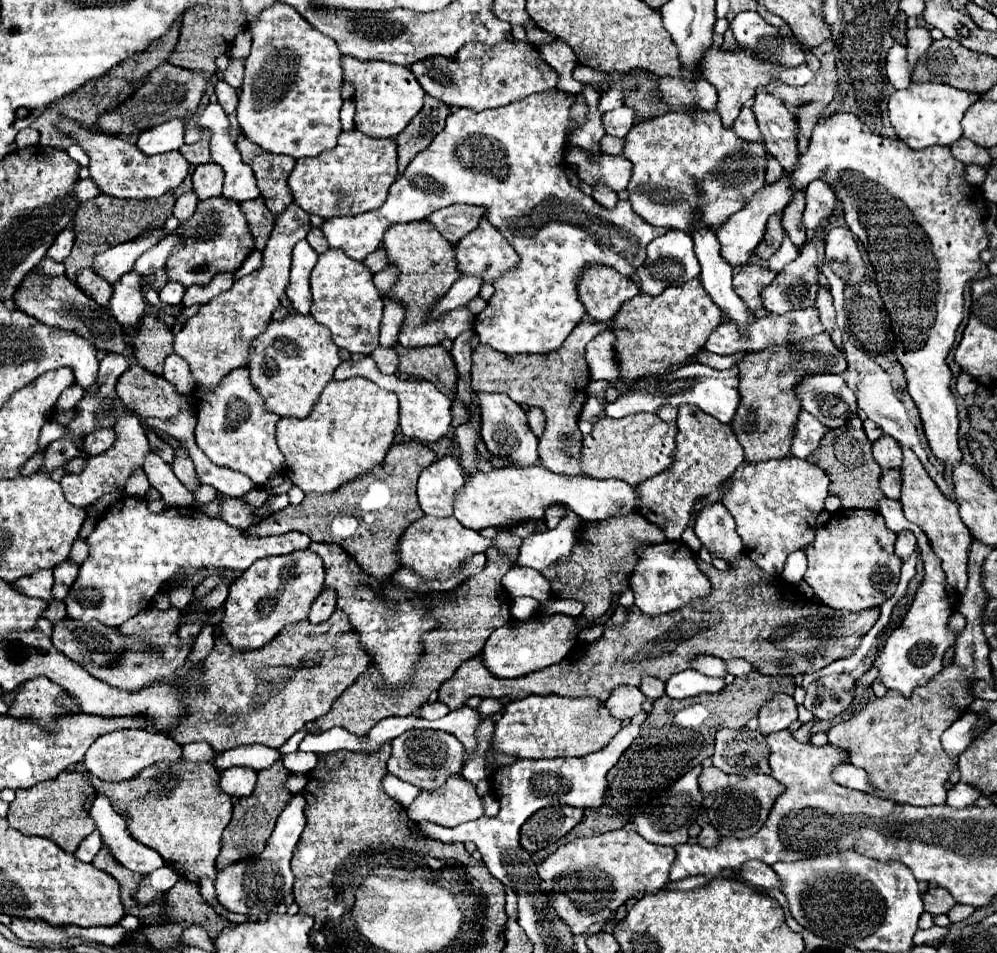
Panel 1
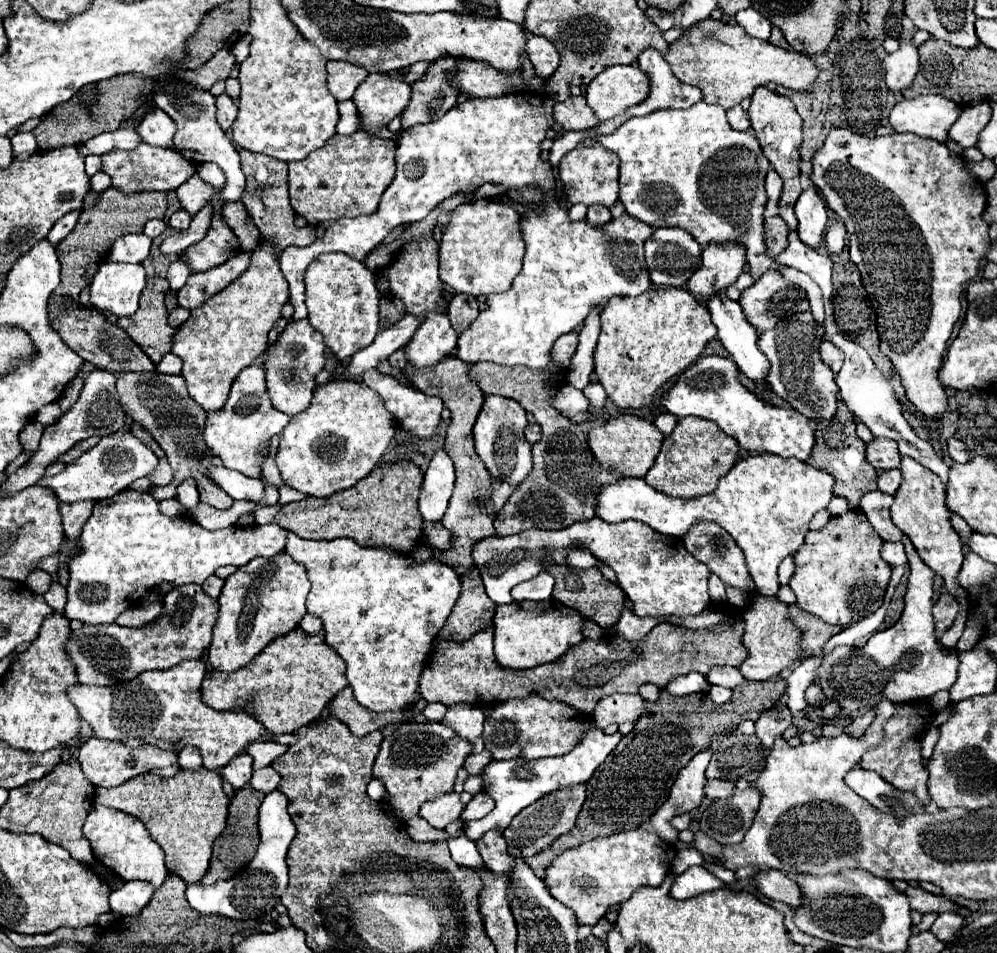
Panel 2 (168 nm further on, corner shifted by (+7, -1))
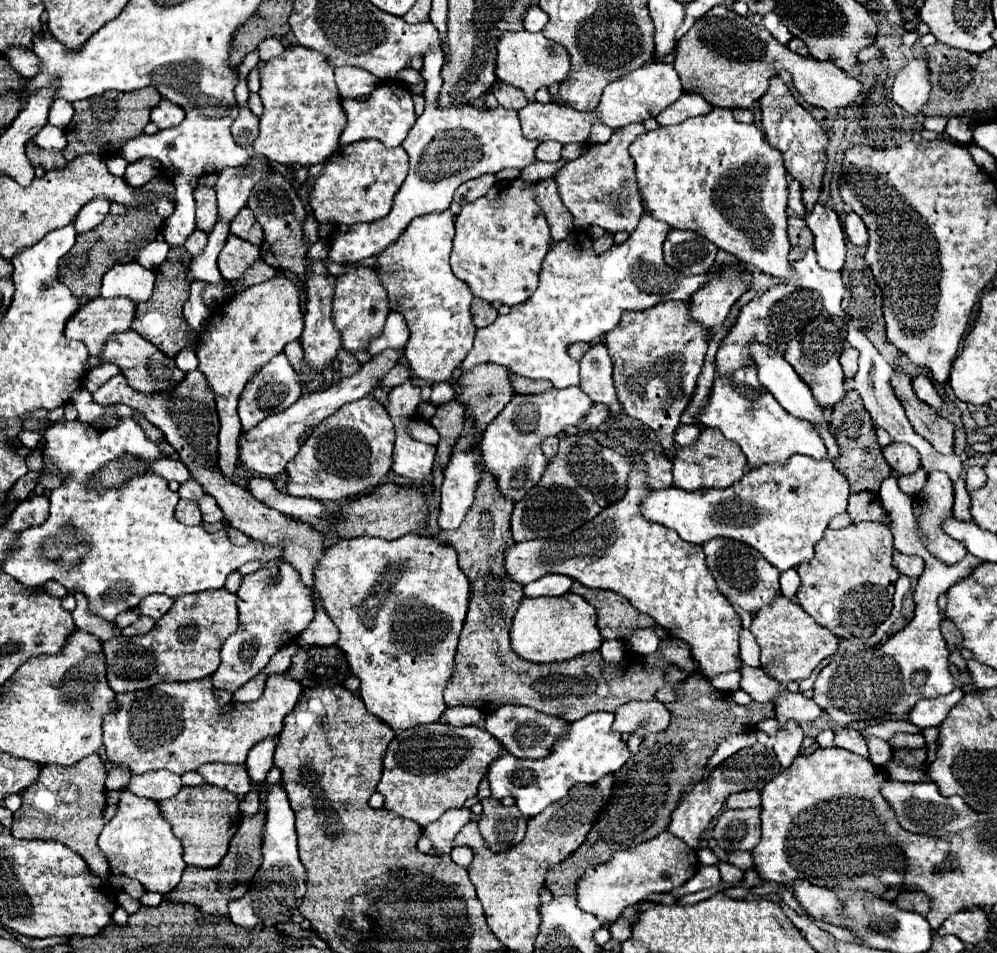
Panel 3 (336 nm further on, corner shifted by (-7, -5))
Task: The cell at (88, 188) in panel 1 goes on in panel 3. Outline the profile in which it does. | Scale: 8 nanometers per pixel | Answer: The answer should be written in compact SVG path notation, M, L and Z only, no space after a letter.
M145 158L145 160L129 164L123 174L123 180L127 180L127 184L131 184L133 188L139 188L139 186L147 184L153 176L157 176L159 168L161 168L161 164L157 160Z

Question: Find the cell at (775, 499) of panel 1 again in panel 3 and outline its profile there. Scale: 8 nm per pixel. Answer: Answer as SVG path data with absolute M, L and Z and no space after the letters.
M791 456L785 464L765 464L759 468L751 468L743 474L739 482L725 490L695 490L685 492L679 488L663 488L663 490L651 490L645 500L641 502L639 510L643 518L663 524L665 528L675 530L683 540L691 544L703 544L715 536L727 536L737 538L765 556L765 560L775 566L779 572L785 572L789 568L799 566L803 560L809 560L813 556L815 544L823 538L823 532L827 530L827 524L833 516L847 510L847 498L849 498L849 482L847 478L833 466L831 460L813 460L809 456Z

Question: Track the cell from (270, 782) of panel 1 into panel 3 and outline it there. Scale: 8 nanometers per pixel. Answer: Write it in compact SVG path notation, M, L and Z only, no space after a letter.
M257 812L255 816L243 816L241 824L231 840L229 852L225 854L225 858L219 862L219 866L215 868L195 868L195 866L187 866L183 872L183 878L179 882L179 886L167 896L167 900L173 902L189 902L195 904L203 910L203 914L207 916L227 916L227 904L235 898L241 898L247 888L249 882L253 880L255 872L261 866L263 854L261 854L261 842L263 842L263 824L265 824L267 814L265 812Z

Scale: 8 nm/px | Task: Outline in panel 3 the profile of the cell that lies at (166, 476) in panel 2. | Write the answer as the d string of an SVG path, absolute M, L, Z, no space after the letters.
M193 478L191 480L185 480L179 486L179 496L185 498L185 500L197 500L199 496L203 496L203 488Z

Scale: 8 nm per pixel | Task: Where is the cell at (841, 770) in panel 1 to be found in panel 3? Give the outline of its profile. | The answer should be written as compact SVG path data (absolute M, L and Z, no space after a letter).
M885 780L881 784L881 796L891 802L891 808L899 820L899 824L915 834L929 834L929 836L949 836L955 832L961 832L973 824L979 822L979 814L971 812L969 806L959 796L945 798L939 794L937 786L933 782L921 782L921 784L907 784L907 782L893 782Z

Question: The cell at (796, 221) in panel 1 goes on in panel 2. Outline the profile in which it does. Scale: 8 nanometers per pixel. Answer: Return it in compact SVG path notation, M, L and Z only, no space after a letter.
M759 86L755 90L755 94L751 96L751 106L749 106L749 120L751 120L751 128L755 130L755 136L763 148L763 154L767 156L767 160L771 162L771 166L777 170L777 174L783 178L783 194L781 194L781 204L779 204L779 216L783 220L787 220L789 228L795 230L797 228L797 218L793 212L793 206L799 198L801 184L799 184L799 146L803 140L801 134L801 116L797 114L793 102L765 86Z

